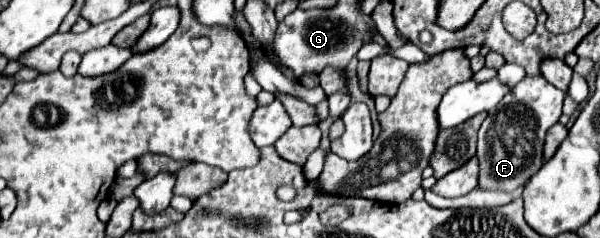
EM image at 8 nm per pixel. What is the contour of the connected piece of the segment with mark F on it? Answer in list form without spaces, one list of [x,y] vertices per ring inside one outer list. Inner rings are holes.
[[[537,74],[525,76],[493,110],[489,110],[481,124],[477,144],[477,158],[481,160],[479,186],[483,190],[515,190],[541,168],[545,132],[557,124],[563,98],[563,90]]]

